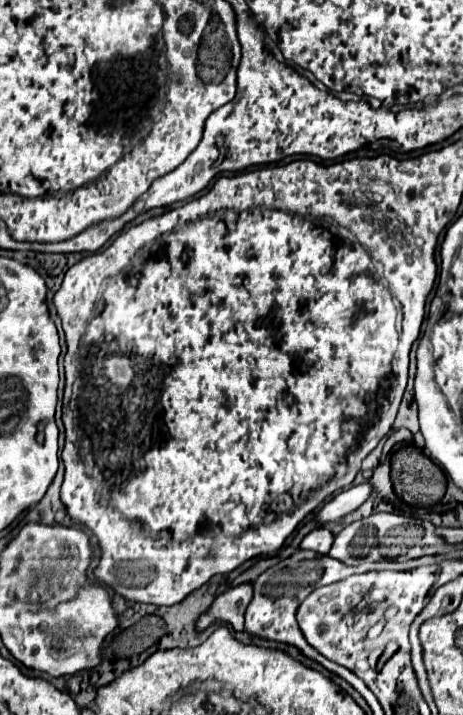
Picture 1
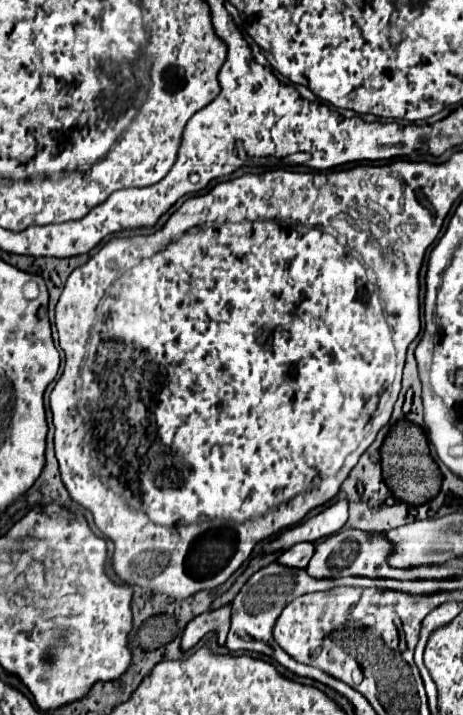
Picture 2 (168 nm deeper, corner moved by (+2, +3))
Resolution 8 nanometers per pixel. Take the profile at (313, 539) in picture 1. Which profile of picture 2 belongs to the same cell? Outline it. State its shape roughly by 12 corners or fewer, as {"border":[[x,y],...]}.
{"border":[[300,542],[282,552],[276,562],[302,570],[308,566],[314,544]]}

